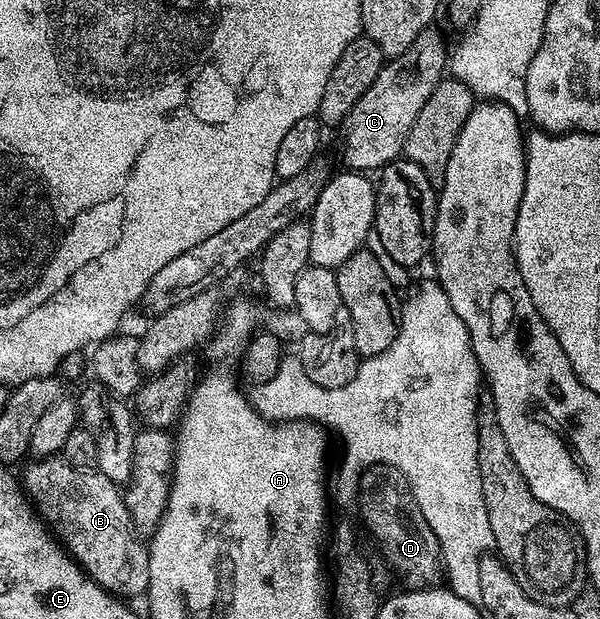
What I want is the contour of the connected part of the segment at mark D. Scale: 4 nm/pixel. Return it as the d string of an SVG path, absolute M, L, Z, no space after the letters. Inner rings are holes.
M370 466L361 472L357 481L356 509L361 509L361 518L369 529L371 537L377 541L385 562L402 578L411 590L427 590L436 587L443 578L441 553L431 528L417 507L415 496L403 476L394 466ZM405 494L405 518L401 516L401 496Z

